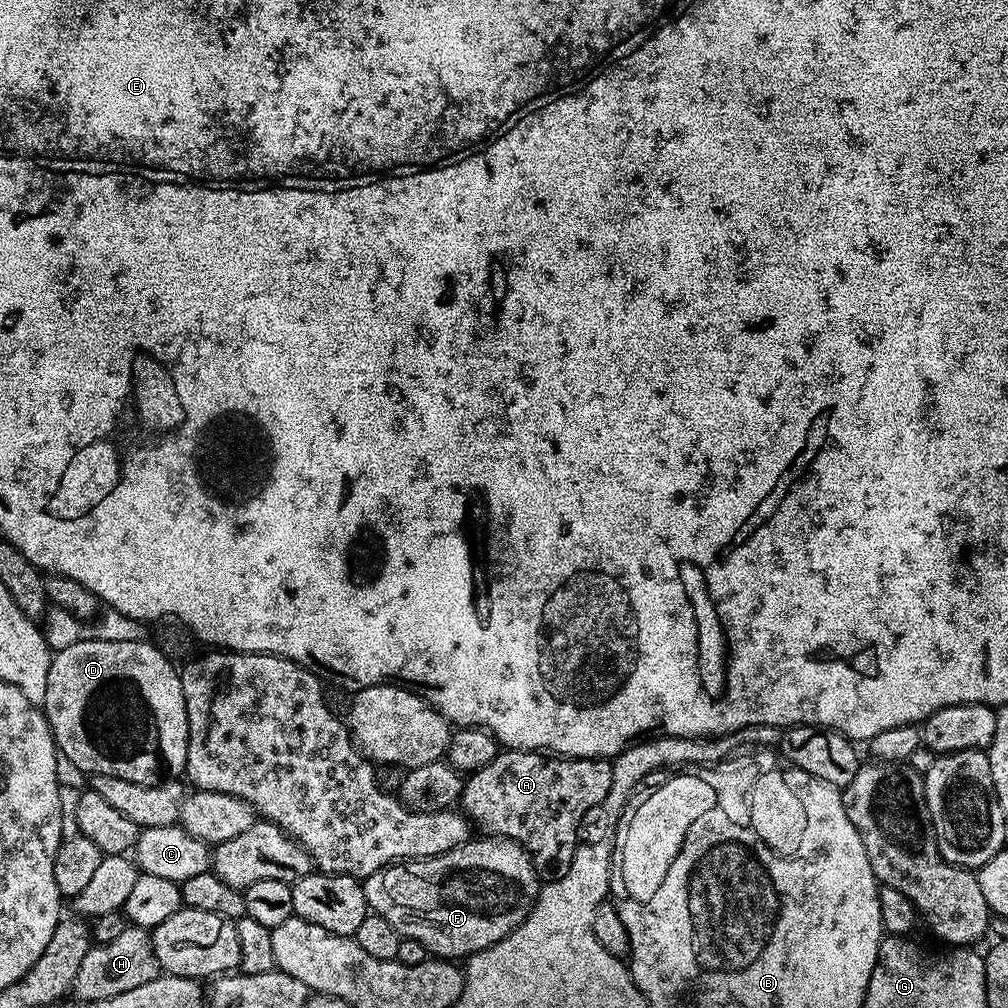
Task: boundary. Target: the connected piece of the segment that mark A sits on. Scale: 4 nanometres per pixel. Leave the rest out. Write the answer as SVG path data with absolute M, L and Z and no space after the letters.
M500 750L489 764L482 766L482 770L471 773L465 779L459 803L464 804L463 815L475 827L477 824L485 837L515 840L525 852L531 854L537 873L555 878L572 865L572 855L578 847L576 835L580 832L580 823L595 804L596 807L603 805L611 781L611 759L573 760L543 752Z

